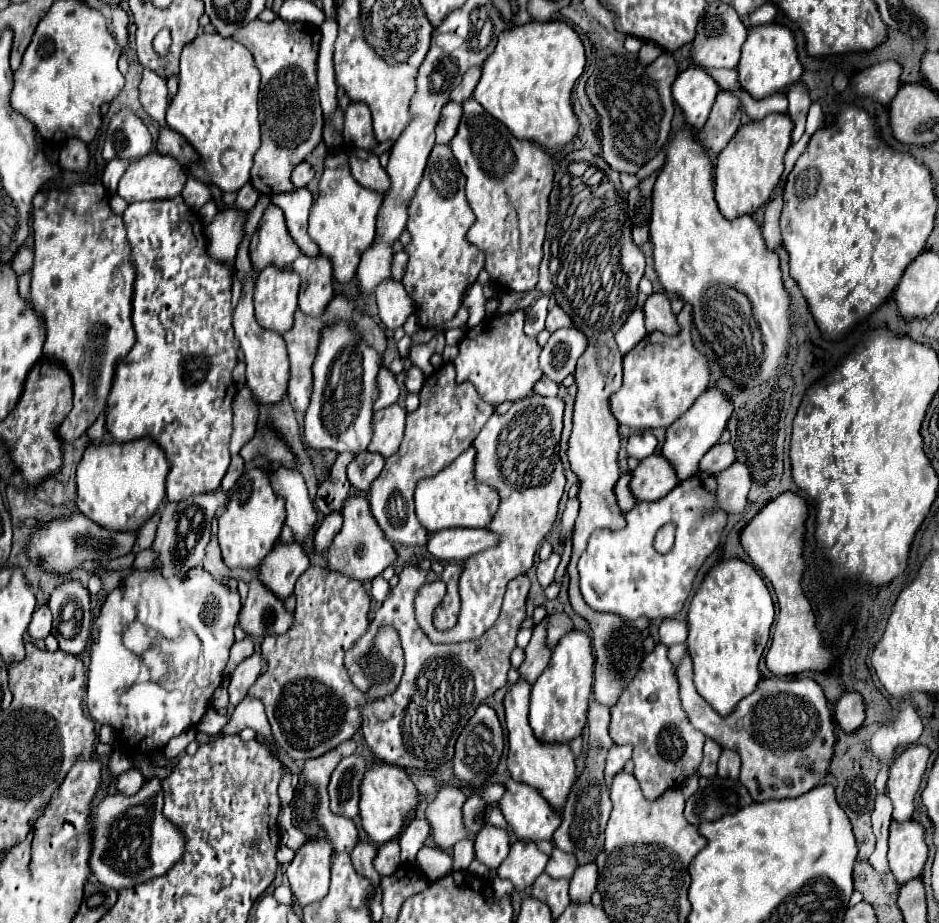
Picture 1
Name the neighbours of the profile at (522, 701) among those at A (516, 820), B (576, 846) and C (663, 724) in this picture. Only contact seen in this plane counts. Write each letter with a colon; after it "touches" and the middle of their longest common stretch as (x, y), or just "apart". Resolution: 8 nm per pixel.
A: touches (539, 791)
B: touches (568, 793)
C: apart

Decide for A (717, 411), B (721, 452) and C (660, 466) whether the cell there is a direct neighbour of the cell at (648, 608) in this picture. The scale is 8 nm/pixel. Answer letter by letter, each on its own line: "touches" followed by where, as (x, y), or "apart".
A: touches (689, 476)
B: touches (708, 472)
C: touches (661, 496)

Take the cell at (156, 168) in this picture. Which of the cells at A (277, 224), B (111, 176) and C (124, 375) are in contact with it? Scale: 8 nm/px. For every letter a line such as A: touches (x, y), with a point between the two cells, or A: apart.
A: apart
B: touches (122, 175)
C: touches (154, 199)

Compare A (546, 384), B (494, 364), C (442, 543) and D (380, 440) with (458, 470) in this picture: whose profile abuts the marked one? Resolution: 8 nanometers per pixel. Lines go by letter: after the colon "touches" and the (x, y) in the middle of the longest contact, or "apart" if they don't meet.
A: apart
B: apart
C: touches (458, 527)
D: apart

